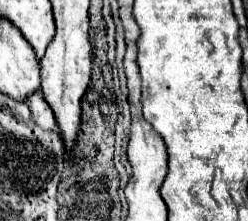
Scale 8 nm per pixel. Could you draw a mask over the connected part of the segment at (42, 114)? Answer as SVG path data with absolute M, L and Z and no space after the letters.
M37 90L35 94L31 94L31 98L27 100L27 104L29 104L31 112L33 112L33 120L35 120L41 128L49 128L49 130L55 130L55 128L57 128L55 114L53 114L51 106L45 102L41 90Z

